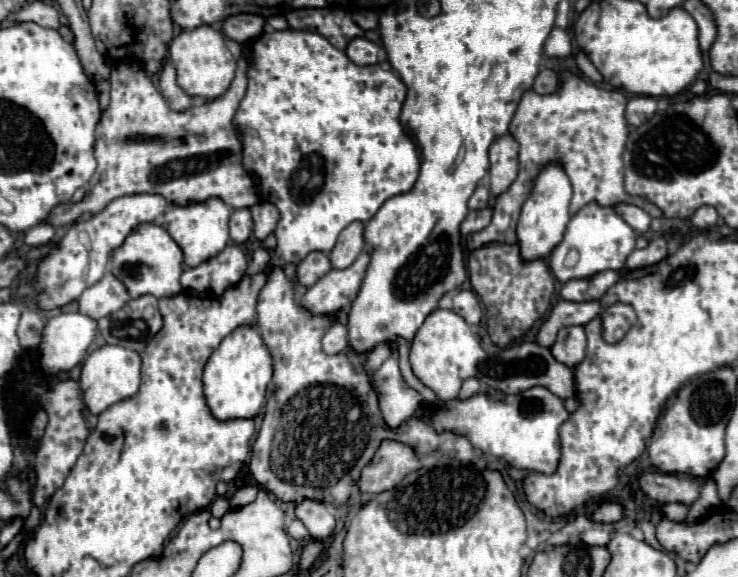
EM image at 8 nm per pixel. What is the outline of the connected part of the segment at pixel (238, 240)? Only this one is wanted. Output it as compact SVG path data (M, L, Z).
M247 208L235 210L235 212L231 214L231 222L229 222L229 234L231 234L231 240L233 240L235 244L243 244L243 242L249 240L251 230L253 230L251 212L249 212Z

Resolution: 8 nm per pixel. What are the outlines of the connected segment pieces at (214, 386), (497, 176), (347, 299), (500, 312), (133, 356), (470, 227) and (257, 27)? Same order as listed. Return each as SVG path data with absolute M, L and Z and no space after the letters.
M253 324L237 326L231 334L223 338L219 348L211 354L209 362L205 364L203 384L211 412L219 420L253 418L265 400L265 392L271 382L271 376L273 376L273 358L257 326Z
M511 134L499 136L489 148L491 160L491 186L489 190L497 196L509 188L509 184L517 178L517 140Z
M365 248L349 268L333 268L317 284L307 288L307 292L301 296L301 306L313 314L333 314L349 306L361 288L369 260L371 248Z
M487 244L473 250L467 260L473 290L487 308L487 330L495 344L505 348L527 334L547 312L555 278L543 260L523 262L517 244Z
M105 344L105 346L93 350L85 358L83 368L81 368L81 378L79 378L81 390L83 390L83 400L85 400L85 406L89 408L89 412L101 414L111 404L133 396L139 390L139 382L141 382L139 368L141 368L141 356L129 348Z
M483 208L483 210L473 210L467 214L467 218L461 222L461 236L469 236L475 232L481 232L487 224L491 222L491 208Z
M237 14L237 16L229 16L227 20L223 20L221 30L227 38L245 44L257 36L261 36L265 26L265 18L257 16L257 14Z

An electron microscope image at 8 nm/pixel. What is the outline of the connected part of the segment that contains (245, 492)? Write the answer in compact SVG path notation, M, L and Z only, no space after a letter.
M245 486L245 488L237 490L237 492L235 492L235 496L231 498L231 508L241 508L241 506L245 506L245 504L253 502L253 500L255 500L255 496L257 496L257 492L259 492L259 488L257 488L257 486Z

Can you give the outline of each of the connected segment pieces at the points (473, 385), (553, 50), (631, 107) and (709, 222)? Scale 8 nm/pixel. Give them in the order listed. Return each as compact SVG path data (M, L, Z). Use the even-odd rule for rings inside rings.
M471 377L469 380L465 380L465 384L461 386L461 392L459 392L459 398L461 400L467 400L471 396L475 396L480 389L479 378Z
M555 26L551 30L551 34L549 34L547 42L545 42L545 54L547 56L559 56L559 58L571 54L571 40L569 40L569 36L567 36L567 32L563 28Z
M633 96L627 104L627 122L631 126L641 126L643 122L647 122L657 110L657 100L651 96Z
M701 206L691 218L691 224L701 230L715 226L715 222L717 222L717 210L713 206Z

